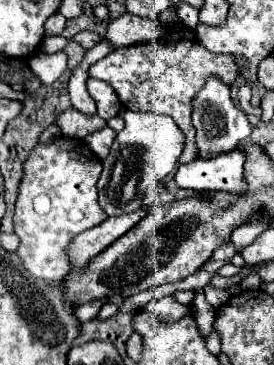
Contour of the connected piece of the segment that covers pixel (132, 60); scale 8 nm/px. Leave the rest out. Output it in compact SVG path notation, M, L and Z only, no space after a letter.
M170 26L168 30L170 32L166 32L162 38L154 42L118 48L110 52L106 58L90 66L88 76L108 82L118 94L120 102L134 112L136 110L156 112L174 118L174 122L180 126L180 130L184 130L186 136L186 148L184 154L180 156L180 164L186 164L196 160L198 156L195 144L196 131L190 114L194 94L204 84L206 76L216 74L224 82L232 84L234 78L238 76L238 70L234 64L234 56L226 54L220 56L204 50L204 46L200 46L200 42L186 28L180 30L180 26Z

